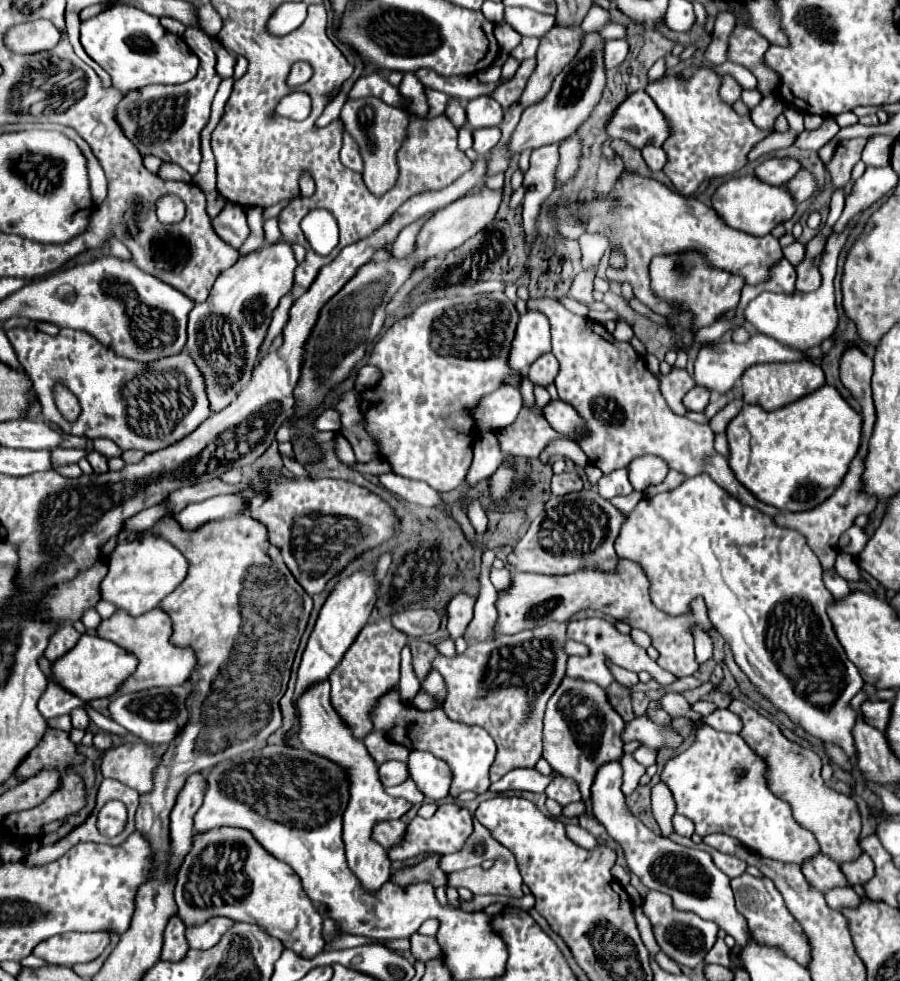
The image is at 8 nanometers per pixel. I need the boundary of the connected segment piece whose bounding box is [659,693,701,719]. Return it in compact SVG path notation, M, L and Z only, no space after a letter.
M665 693L665 695L659 699L659 705L661 705L667 713L671 713L671 717L701 719L701 715L695 713L695 711L691 711L689 703L687 703L685 697L679 695L679 693Z

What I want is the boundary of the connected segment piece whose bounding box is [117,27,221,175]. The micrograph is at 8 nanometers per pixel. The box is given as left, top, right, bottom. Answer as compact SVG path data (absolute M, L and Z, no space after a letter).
M187 27L183 39L201 59L197 75L181 85L149 85L131 91L117 105L117 121L121 123L125 135L129 135L141 155L157 155L159 159L177 163L187 173L195 175L201 163L199 133L209 121L211 101L221 83L221 77L215 71L215 49L209 37L199 29Z

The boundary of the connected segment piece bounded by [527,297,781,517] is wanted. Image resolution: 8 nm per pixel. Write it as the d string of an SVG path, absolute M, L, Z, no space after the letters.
M553 297L529 299L527 307L545 313L551 323L553 355L561 363L559 375L555 377L557 391L559 397L571 403L585 421L585 431L573 441L581 447L591 465L609 475L615 469L627 467L635 457L655 455L687 477L707 473L719 487L733 493L735 499L757 507L765 515L775 517L781 513L777 507L759 501L735 479L727 459L713 447L715 435L709 425L689 421L669 409L659 389L659 377L647 369L645 359L637 355L629 343L611 339L599 323L567 311Z

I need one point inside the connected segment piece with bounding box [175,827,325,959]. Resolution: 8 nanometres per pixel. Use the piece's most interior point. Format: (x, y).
(265, 891)

